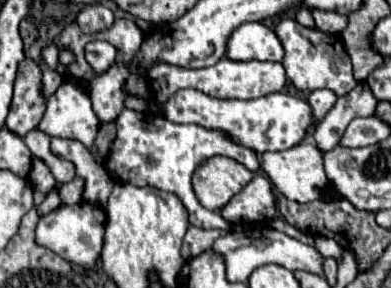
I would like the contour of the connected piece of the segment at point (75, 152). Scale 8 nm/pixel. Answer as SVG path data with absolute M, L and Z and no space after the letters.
M52 137L52 151L54 155L72 161L76 167L76 175L86 181L84 201L94 203L94 207L104 209L108 195L114 187L114 181L108 177L104 167L94 161L92 153L78 141L58 139L58 137Z

